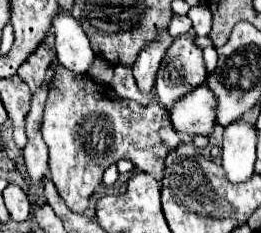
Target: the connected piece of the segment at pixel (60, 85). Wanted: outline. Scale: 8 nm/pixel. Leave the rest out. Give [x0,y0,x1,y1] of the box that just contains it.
[43,66,169,214]

